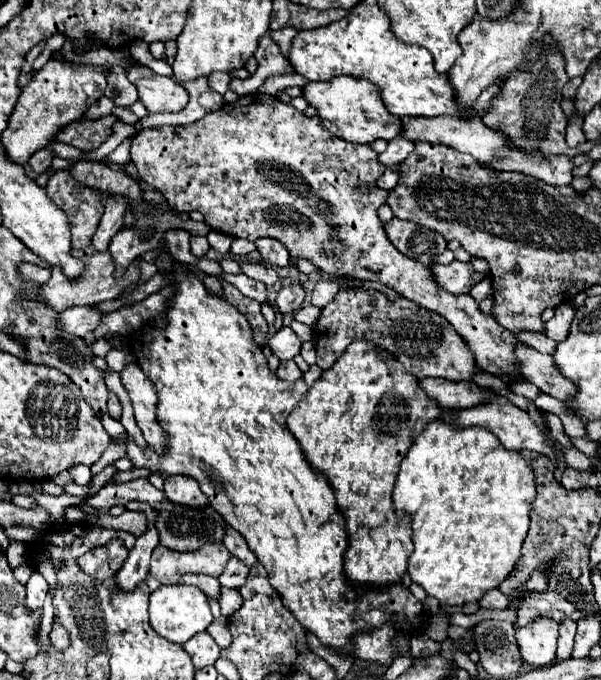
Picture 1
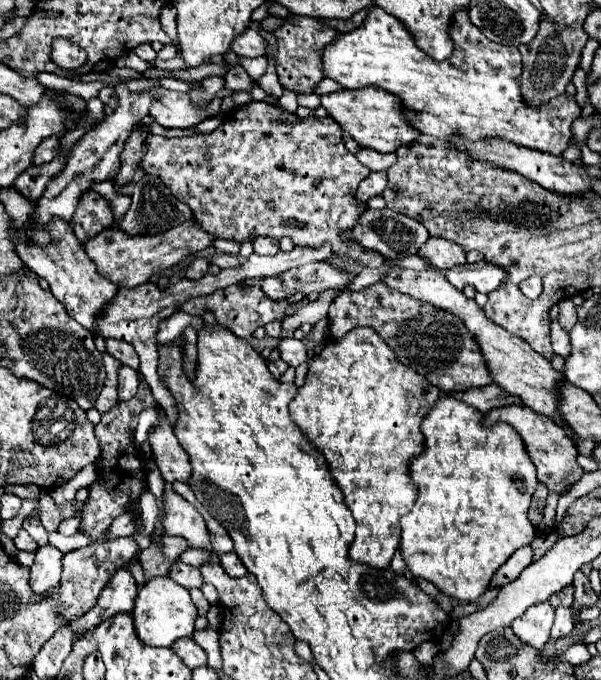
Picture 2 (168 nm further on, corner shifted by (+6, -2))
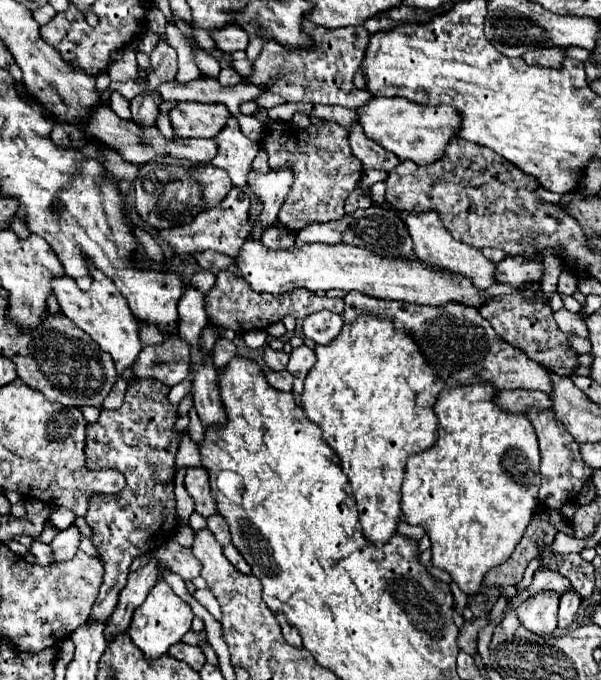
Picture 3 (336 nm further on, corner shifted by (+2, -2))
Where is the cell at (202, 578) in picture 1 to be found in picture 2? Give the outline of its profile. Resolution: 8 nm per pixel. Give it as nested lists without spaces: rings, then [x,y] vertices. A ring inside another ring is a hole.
[[[176,562],[168,574],[176,584],[184,586],[184,588],[200,588],[204,584],[202,580],[202,574],[198,568],[192,568],[188,564],[182,564],[182,562]]]

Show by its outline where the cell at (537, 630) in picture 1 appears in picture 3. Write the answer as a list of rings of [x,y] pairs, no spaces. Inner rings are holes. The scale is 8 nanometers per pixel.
[[[540,592],[524,600],[518,608],[518,618],[522,626],[534,634],[546,636],[554,632],[556,618],[558,618],[558,594],[554,592]]]

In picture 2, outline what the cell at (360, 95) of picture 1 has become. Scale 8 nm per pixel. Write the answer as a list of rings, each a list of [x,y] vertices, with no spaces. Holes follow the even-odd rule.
[[[376,86],[358,88],[358,90],[338,90],[332,94],[320,96],[320,104],[328,110],[328,114],[340,124],[340,128],[350,134],[362,148],[370,148],[376,152],[396,152],[402,144],[412,144],[418,138],[418,130],[400,118],[400,108],[394,94],[380,90]]]

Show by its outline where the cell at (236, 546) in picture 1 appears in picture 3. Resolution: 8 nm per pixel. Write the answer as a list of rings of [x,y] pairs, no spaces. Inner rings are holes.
[[[214,514],[210,518],[206,518],[208,522],[208,530],[216,536],[216,540],[222,544],[222,546],[228,546],[230,544],[230,532],[228,532],[228,522],[220,516],[220,514]]]

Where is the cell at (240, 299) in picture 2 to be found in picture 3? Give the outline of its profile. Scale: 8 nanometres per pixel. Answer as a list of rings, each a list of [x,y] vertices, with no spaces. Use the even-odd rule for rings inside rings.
[[[224,270],[218,274],[216,286],[206,296],[206,314],[212,324],[230,328],[238,334],[256,330],[256,328],[268,328],[270,324],[282,320],[286,314],[292,314],[296,319],[304,319],[308,315],[320,310],[327,309],[336,314],[344,312],[344,300],[342,298],[326,298],[317,296],[314,292],[296,288],[288,296],[274,296],[274,294],[258,294],[254,292],[242,278],[234,276],[232,270]]]

